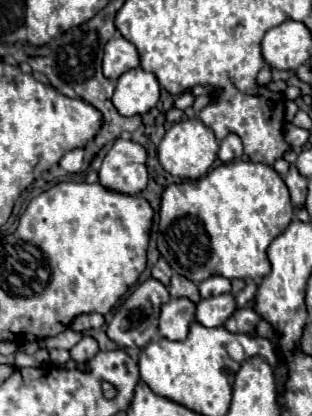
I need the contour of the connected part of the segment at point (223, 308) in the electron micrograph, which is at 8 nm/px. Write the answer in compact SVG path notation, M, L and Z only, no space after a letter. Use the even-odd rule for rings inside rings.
M218 295L212 299L202 299L196 305L196 321L204 327L220 327L236 309L232 295Z

